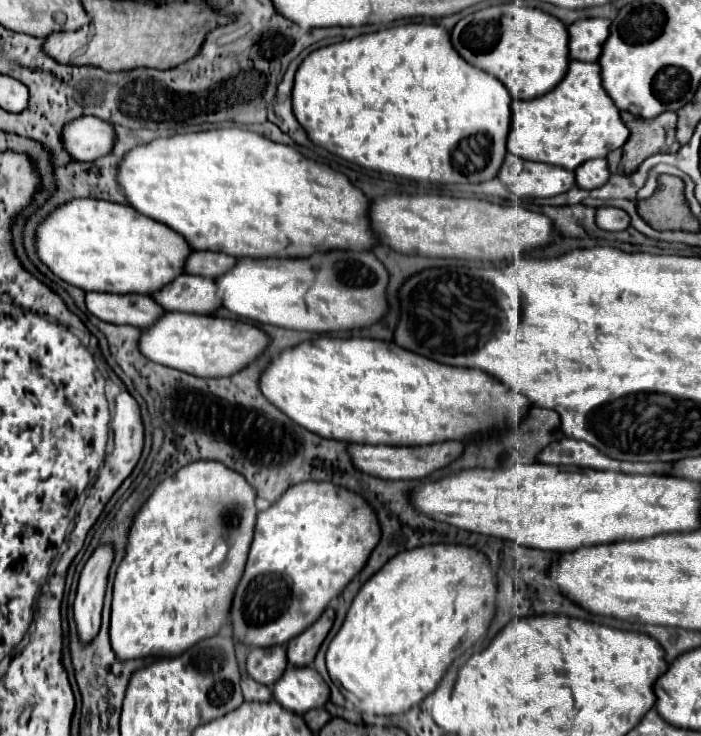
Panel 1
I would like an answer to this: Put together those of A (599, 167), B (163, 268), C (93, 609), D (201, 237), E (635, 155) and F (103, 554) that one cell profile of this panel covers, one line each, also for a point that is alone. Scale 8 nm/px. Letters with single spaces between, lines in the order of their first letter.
A
B
C F
D
E

